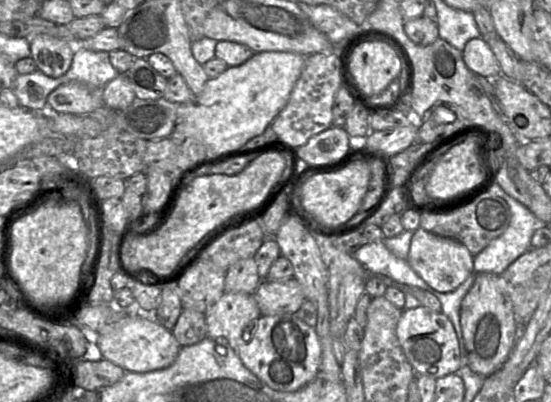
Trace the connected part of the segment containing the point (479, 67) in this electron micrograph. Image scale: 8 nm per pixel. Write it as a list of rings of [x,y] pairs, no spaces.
[[[483,37],[469,40],[462,56],[466,66],[475,74],[490,79],[501,75],[500,65]]]

